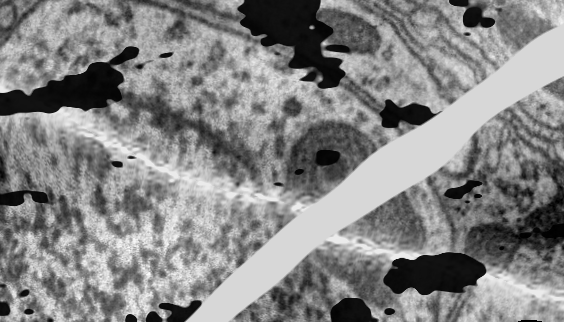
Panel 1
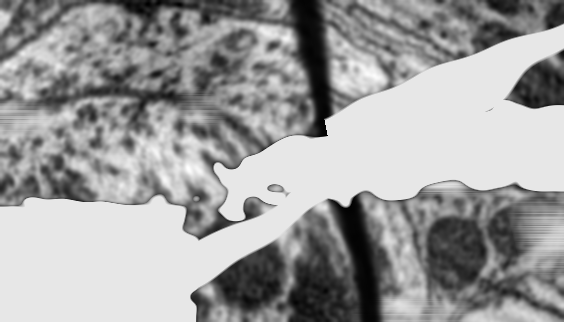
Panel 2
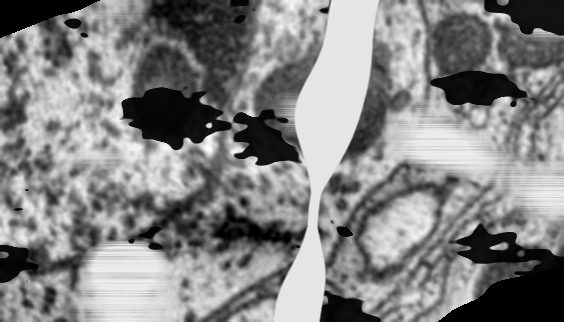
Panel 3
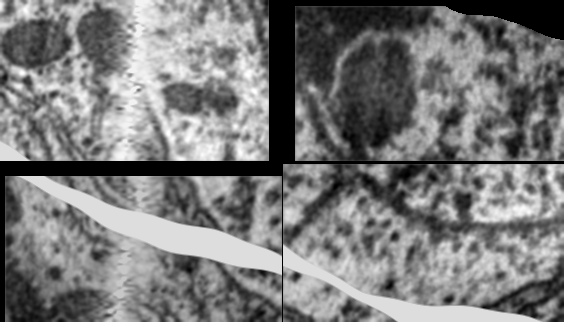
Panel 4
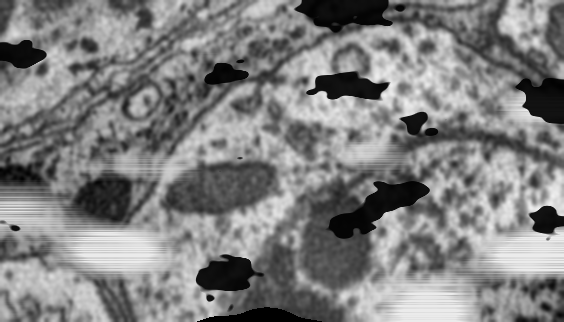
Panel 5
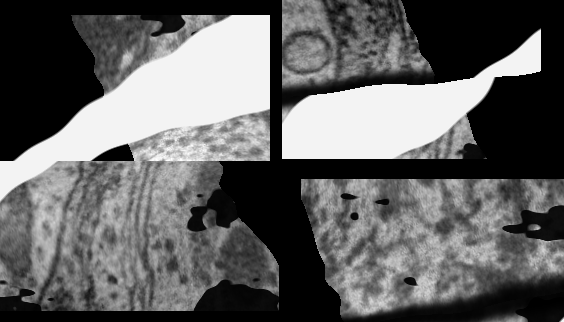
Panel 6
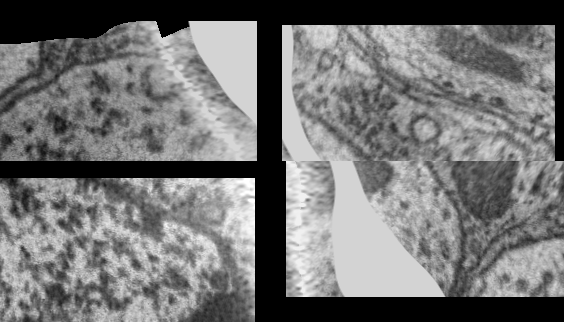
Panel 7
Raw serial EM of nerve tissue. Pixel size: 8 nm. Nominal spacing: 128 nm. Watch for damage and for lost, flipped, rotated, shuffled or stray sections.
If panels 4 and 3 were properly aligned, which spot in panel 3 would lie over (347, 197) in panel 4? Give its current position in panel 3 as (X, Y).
(214, 202)

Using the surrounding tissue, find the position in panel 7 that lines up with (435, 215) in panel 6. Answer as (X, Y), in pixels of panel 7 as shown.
(70, 242)

